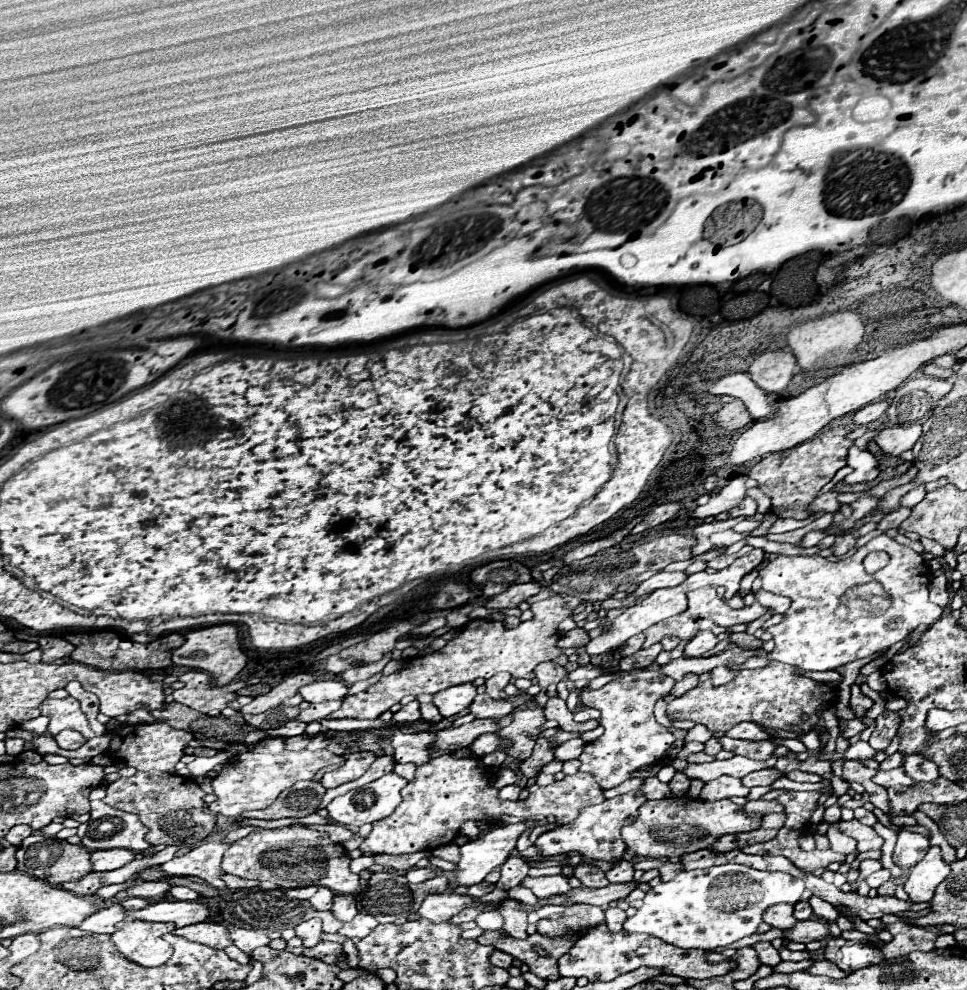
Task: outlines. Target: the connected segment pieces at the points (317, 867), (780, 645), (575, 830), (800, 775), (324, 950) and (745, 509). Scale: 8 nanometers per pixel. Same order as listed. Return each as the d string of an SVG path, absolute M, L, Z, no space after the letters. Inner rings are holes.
M294 824L288 828L278 828L278 830L254 830L254 832L250 832L246 838L240 838L234 844L230 844L230 848L224 854L222 868L226 874L234 874L238 878L270 880L278 888L284 888L284 890L304 888L304 886L314 884L314 886L326 886L334 894L354 894L358 884L360 884L360 876L350 872L350 858L348 858L346 850L342 848L342 844L332 844L332 840L328 838L326 832L318 832L318 830L306 828L302 824Z
M886 534L872 538L868 544L858 548L852 556L844 556L836 562L822 556L774 556L760 570L762 588L790 598L792 604L786 610L784 620L768 628L768 632L772 634L776 642L774 652L770 652L768 656L772 660L798 666L804 670L832 670L852 660L868 658L880 650L888 650L892 644L902 642L920 624L930 626L942 616L942 608L932 604L928 598L930 576L932 572L920 554L916 554L908 546L900 546L894 538ZM874 550L888 552L890 562L882 570L874 574L866 574L862 560L868 552L874 552Z
M626 792L622 796L604 800L602 804L586 806L586 808L582 808L582 812L578 814L576 820L540 834L538 840L534 842L534 846L538 848L542 858L566 856L570 852L578 852L582 858L618 862L618 860L622 860L622 854L626 850L626 844L620 838L620 830L622 830L622 826L626 826L638 818L638 808L642 806L642 802L646 802L646 796L642 792Z
M799 770L791 771L786 776L791 780L800 783L804 783L804 782L816 783L822 780L822 777L816 774L810 774Z
M320 942L316 944L314 948L304 948L304 956L310 956L310 958L316 958L316 960L322 960L326 964L334 964L338 960L338 954L342 952L342 944L336 944L336 942Z
M744 498L738 506L734 506L732 510L724 512L724 518L736 518L736 516L754 516L756 514L756 502L752 498Z

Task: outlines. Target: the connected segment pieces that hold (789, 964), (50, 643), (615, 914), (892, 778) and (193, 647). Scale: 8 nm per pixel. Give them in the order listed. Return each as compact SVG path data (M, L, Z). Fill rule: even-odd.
M804 960L800 962L793 961L781 961L780 964L773 967L774 972L780 973L792 973L796 971L805 971L810 966L812 966L813 960Z
M20 634L20 638L24 640L34 640L40 644L42 648L42 662L54 662L60 658L68 658L74 650L74 646L70 642L66 642L64 638L56 636L56 634Z
M618 906L606 908L606 926L610 932L620 932L624 920L626 920L626 912L622 908L618 908Z
M894 768L894 770L888 770L888 772L878 770L876 776L874 776L874 784L880 784L880 786L884 786L884 788L890 788L890 786L894 786L894 784L910 786L910 784L914 784L914 780L908 778L902 768Z
M218 624L218 626L190 630L186 634L186 642L172 652L172 662L178 664L178 666L186 666L186 668L206 670L212 676L214 684L222 686L222 684L232 682L242 672L242 668L248 662L248 656L240 648L238 626L234 626L234 624Z

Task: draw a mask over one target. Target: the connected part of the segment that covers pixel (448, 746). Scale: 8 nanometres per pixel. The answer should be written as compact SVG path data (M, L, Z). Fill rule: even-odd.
M492 718L486 720L474 720L470 724L464 726L450 726L446 730L438 730L436 732L436 746L434 750L458 750L458 748L466 748L470 746L478 736L482 736L484 732L500 732L498 722Z

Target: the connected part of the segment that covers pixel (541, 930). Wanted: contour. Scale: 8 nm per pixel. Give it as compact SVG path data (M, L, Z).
M574 904L568 906L558 920L540 920L536 924L538 934L548 938L558 936L570 936L572 940L586 934L590 928L604 922L604 910L598 906L586 906L586 904Z

